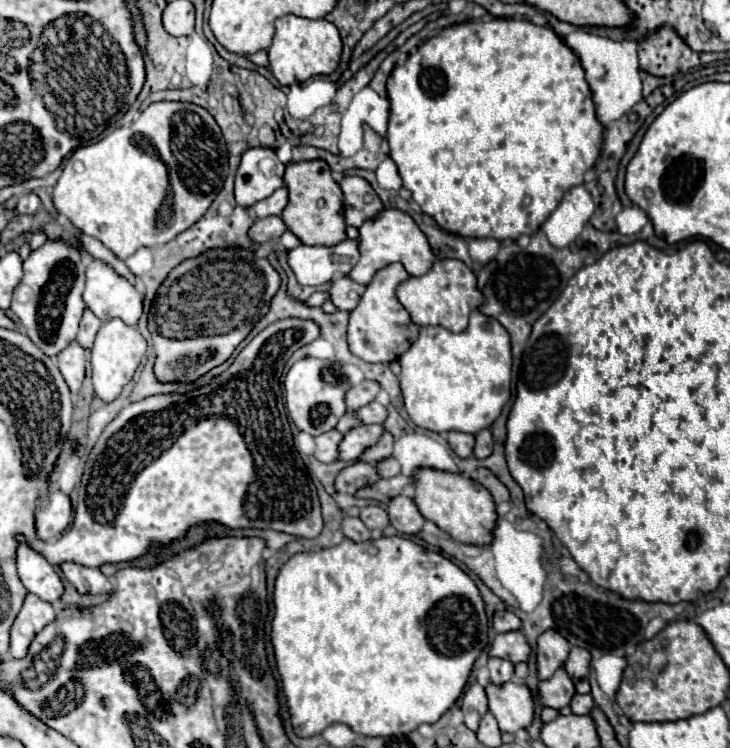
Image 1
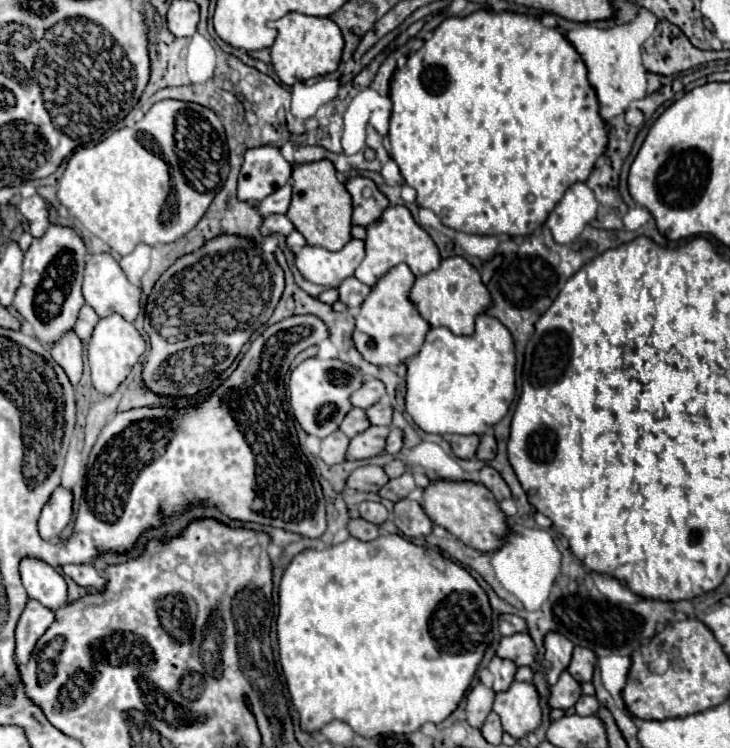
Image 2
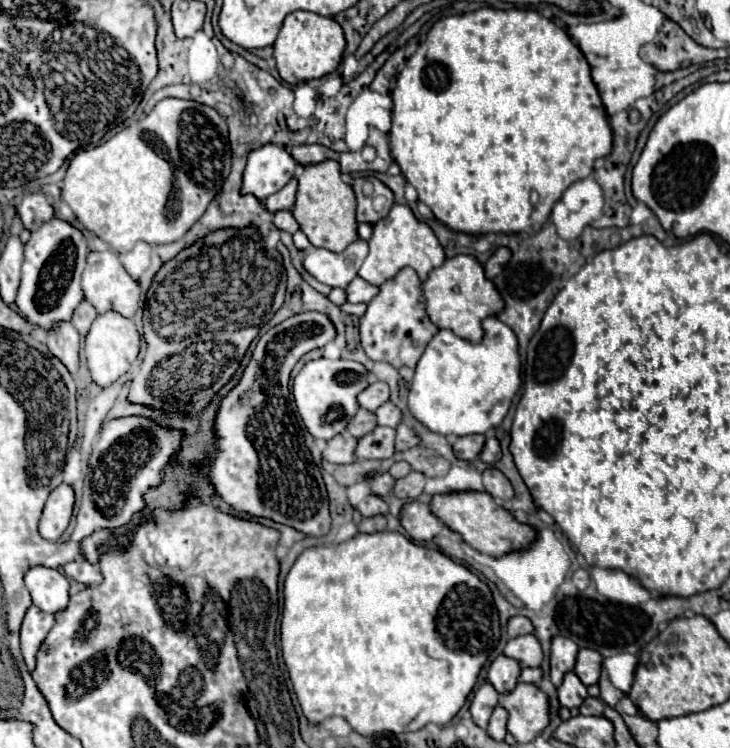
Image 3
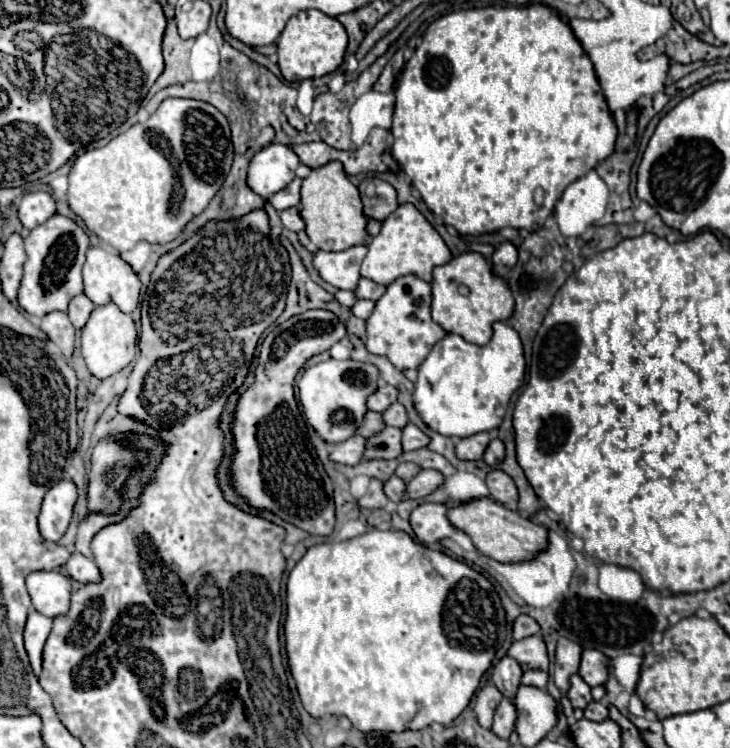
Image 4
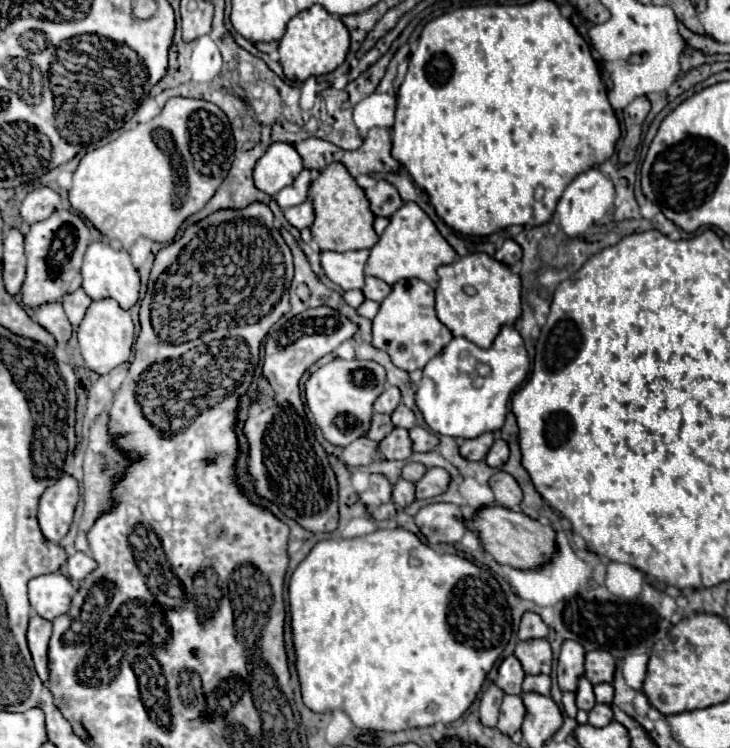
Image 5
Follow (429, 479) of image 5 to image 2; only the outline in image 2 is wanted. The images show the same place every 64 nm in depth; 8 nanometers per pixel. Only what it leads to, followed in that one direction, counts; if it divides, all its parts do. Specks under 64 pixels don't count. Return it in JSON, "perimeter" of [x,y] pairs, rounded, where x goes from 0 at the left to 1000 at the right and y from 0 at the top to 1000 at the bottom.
{"perimeter":[[[553,634],[553,636],[548,636],[548,639],[534,642],[534,644],[521,655],[521,663],[532,666],[532,668],[537,668],[537,671],[545,671],[545,668],[556,666],[567,652],[570,652],[567,636],[564,636],[564,634]]]}

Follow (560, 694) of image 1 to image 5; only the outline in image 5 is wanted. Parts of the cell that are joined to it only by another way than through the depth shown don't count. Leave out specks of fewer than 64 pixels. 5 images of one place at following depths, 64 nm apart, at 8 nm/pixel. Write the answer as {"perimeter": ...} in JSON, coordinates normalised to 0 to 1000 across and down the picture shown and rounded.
{"perimeter":[[[797,904],[795,906],[795,914],[792,914],[792,925],[789,925],[789,944],[800,952],[808,952],[816,941],[816,933],[814,933],[814,922],[811,922],[811,914]]]}

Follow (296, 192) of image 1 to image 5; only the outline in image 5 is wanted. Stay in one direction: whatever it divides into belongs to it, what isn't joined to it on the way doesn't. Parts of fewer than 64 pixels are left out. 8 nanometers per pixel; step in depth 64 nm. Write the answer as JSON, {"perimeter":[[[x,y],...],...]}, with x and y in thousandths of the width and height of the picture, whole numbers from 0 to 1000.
{"perimeter":[[[458,217],[449,225],[444,225],[438,235],[427,243],[425,267],[430,270],[430,283],[433,283],[427,313],[441,334],[479,337],[479,334],[510,332],[518,324],[518,313],[512,310],[510,302],[512,286],[507,281],[507,270],[499,254],[488,246],[488,241],[466,217]]]}

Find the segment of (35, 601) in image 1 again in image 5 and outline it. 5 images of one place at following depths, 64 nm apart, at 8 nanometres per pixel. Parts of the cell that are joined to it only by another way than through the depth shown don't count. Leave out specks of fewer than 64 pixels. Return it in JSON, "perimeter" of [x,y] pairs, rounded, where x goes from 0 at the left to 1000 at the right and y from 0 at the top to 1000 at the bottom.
{"perimeter":[[[44,824],[41,826],[41,837],[38,837],[38,864],[47,880],[47,890],[49,898],[55,904],[55,909],[66,909],[66,856],[71,848],[71,832],[55,826],[55,824]]]}

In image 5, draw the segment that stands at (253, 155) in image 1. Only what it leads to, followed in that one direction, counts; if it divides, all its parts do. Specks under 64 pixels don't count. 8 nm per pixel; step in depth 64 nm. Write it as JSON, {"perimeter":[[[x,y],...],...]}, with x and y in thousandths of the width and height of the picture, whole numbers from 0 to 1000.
{"perimeter":[[[378,190],[351,217],[348,243],[359,257],[378,262],[386,251],[397,249],[414,227],[414,209],[405,203],[405,198],[392,190]]]}

